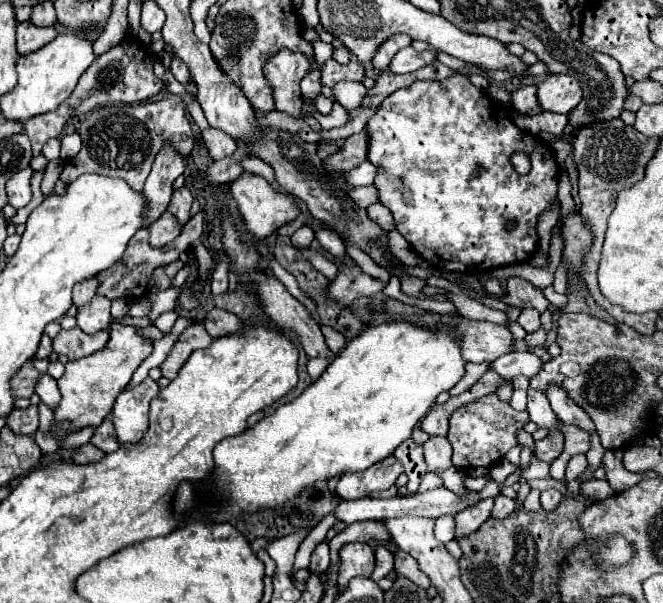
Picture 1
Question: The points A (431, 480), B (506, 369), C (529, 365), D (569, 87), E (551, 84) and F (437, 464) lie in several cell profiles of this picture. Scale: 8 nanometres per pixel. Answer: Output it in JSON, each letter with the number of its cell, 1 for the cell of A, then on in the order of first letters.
{"A":1,"B":2,"C":2,"D":3,"E":3,"F":4}

